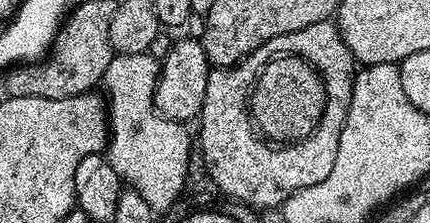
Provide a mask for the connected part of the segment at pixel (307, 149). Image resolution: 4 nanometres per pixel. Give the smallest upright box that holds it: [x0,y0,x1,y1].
[197,22,357,207]

